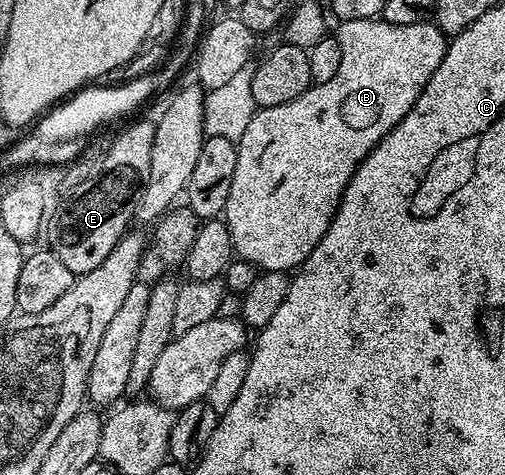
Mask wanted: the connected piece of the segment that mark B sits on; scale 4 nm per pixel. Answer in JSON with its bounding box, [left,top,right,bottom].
[223,18,447,273]

